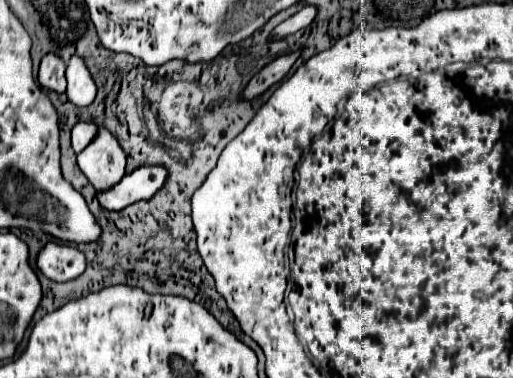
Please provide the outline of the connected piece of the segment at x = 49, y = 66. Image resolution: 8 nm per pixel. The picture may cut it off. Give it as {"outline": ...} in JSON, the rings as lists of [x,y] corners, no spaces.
{"outline":[[[46,54],[40,62],[40,74],[38,74],[38,82],[42,88],[46,90],[54,90],[54,92],[64,92],[66,90],[66,64],[58,54]]]}

